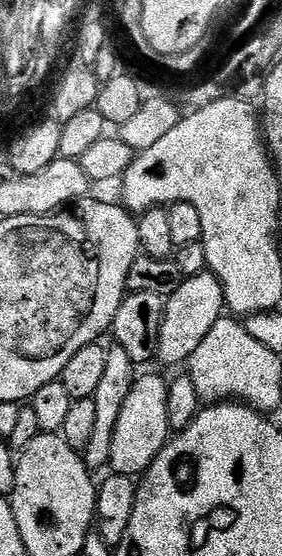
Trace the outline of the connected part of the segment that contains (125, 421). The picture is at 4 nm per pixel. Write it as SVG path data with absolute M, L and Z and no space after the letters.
M139 375L135 379L128 398L124 398L124 406L120 406L120 418L112 434L112 454L108 465L111 473L138 478L152 466L172 435L168 422L169 389L169 383L158 376Z

